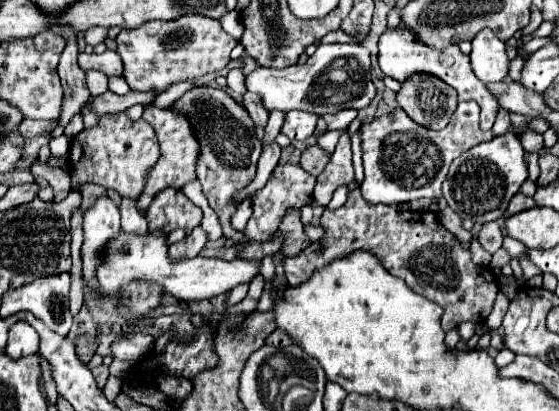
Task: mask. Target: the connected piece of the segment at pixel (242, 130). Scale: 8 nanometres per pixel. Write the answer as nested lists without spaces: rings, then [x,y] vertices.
[[[197,87],[187,91],[177,103],[175,109],[183,111],[193,127],[195,135],[199,137],[201,143],[201,155],[197,161],[197,179],[203,185],[203,195],[209,201],[209,207],[217,213],[223,235],[233,239],[237,235],[235,229],[231,229],[231,215],[235,213],[235,207],[229,199],[235,191],[241,191],[247,187],[257,169],[257,161],[261,155],[261,143],[255,137],[255,123],[247,115],[247,111],[235,103],[223,89],[213,89],[213,87]]]

